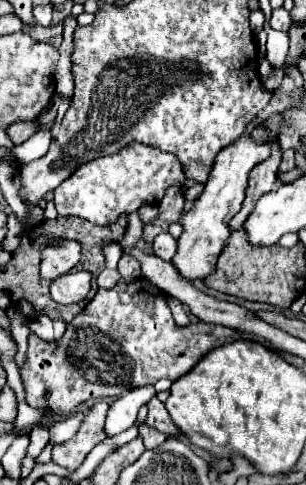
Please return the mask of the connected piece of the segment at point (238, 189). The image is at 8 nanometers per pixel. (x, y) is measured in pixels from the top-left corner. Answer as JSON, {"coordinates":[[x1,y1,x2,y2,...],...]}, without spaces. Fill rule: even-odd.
{"coordinates":[[242,136,238,142,230,144,226,150,222,150,216,156,214,168,210,172,208,182,204,184,200,198,180,218,182,234,176,240,178,248,170,262,174,264,174,268,180,272,180,276,184,280,188,280,188,282,204,280,214,272,216,260,230,238,228,222,240,212,240,204,244,200,250,168,254,168,254,164,258,164,258,160,266,160,266,156,270,156,270,144,268,142,258,144,250,136]]}

